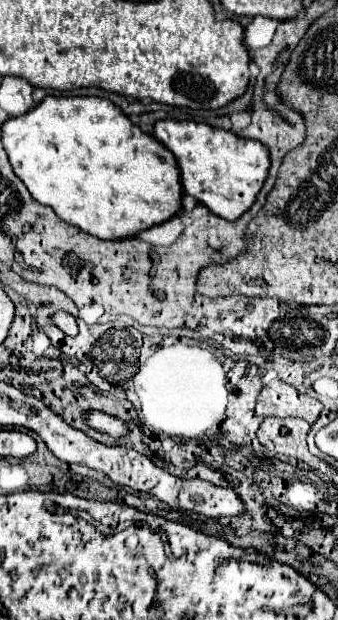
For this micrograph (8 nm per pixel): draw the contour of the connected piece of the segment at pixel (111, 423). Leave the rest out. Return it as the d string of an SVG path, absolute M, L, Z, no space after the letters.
M89 410L85 414L85 422L87 422L89 428L93 428L93 430L97 430L101 434L107 434L107 436L119 440L119 442L125 440L125 438L129 438L129 426L121 418L111 416L107 412Z

